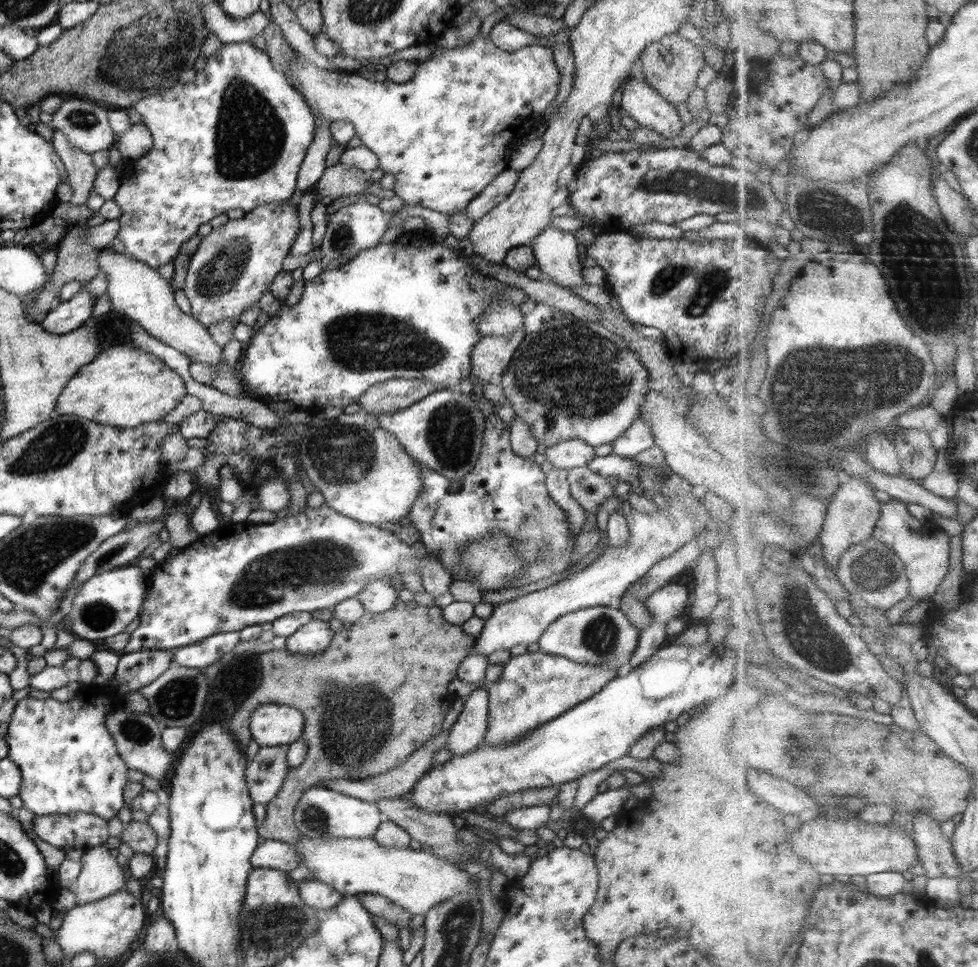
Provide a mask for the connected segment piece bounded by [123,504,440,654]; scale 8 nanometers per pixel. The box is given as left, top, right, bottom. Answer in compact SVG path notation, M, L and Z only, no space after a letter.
M326 504L320 508L306 507L296 515L273 523L234 523L219 526L215 531L200 535L189 547L180 550L177 557L157 561L147 577L146 593L138 627L130 633L125 654L142 650L174 651L220 632L236 632L249 626L274 622L278 617L296 612L332 609L338 602L355 597L368 581L383 580L401 583L404 573L420 575L420 561L426 557L438 558L428 552L424 544L407 544L394 532L361 523Z

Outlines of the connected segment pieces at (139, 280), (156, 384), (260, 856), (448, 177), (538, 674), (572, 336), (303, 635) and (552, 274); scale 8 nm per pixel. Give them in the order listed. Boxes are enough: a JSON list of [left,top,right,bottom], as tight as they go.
[[98,249,250,397],[57,344,186,428],[250,839,300,872],[277,32,561,215],[480,651,617,746],[498,320,655,447],[286,619,333,656],[529,224,585,289]]

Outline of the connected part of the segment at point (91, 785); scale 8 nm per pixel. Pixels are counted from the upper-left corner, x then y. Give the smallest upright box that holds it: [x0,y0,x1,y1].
[4,691,128,821]

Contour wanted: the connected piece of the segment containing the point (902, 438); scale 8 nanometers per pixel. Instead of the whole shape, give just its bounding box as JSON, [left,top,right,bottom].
[895,428,939,480]

